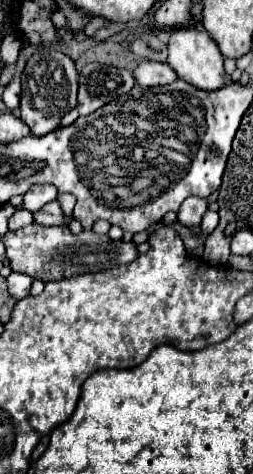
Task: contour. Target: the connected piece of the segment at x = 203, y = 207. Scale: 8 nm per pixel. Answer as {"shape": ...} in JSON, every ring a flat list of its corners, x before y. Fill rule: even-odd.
{"shape":[[187,197,181,205,181,209,177,211,177,221,191,227,191,225,199,225,203,213,207,211,207,199,201,197]]}

